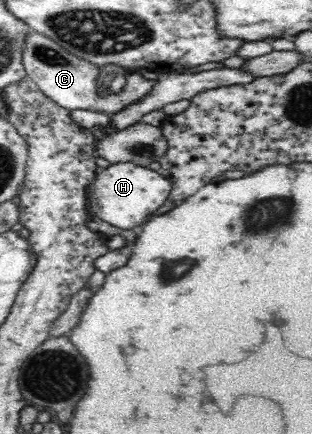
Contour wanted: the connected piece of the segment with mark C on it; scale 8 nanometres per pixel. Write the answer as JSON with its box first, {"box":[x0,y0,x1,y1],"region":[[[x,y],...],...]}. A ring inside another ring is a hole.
{"box":[23,30,155,115],"region":[[[32,30],[23,32],[23,34],[25,35],[23,66],[27,78],[32,80],[48,99],[62,108],[70,111],[80,108],[80,110],[91,110],[110,115],[148,96],[152,86],[155,85],[155,80],[144,79],[138,70],[132,70],[124,74],[126,83],[120,92],[108,90],[106,95],[99,94],[96,89],[98,88],[98,76],[102,70],[98,69],[96,65],[74,56],[72,52],[68,52],[57,42],[39,32]]]}

